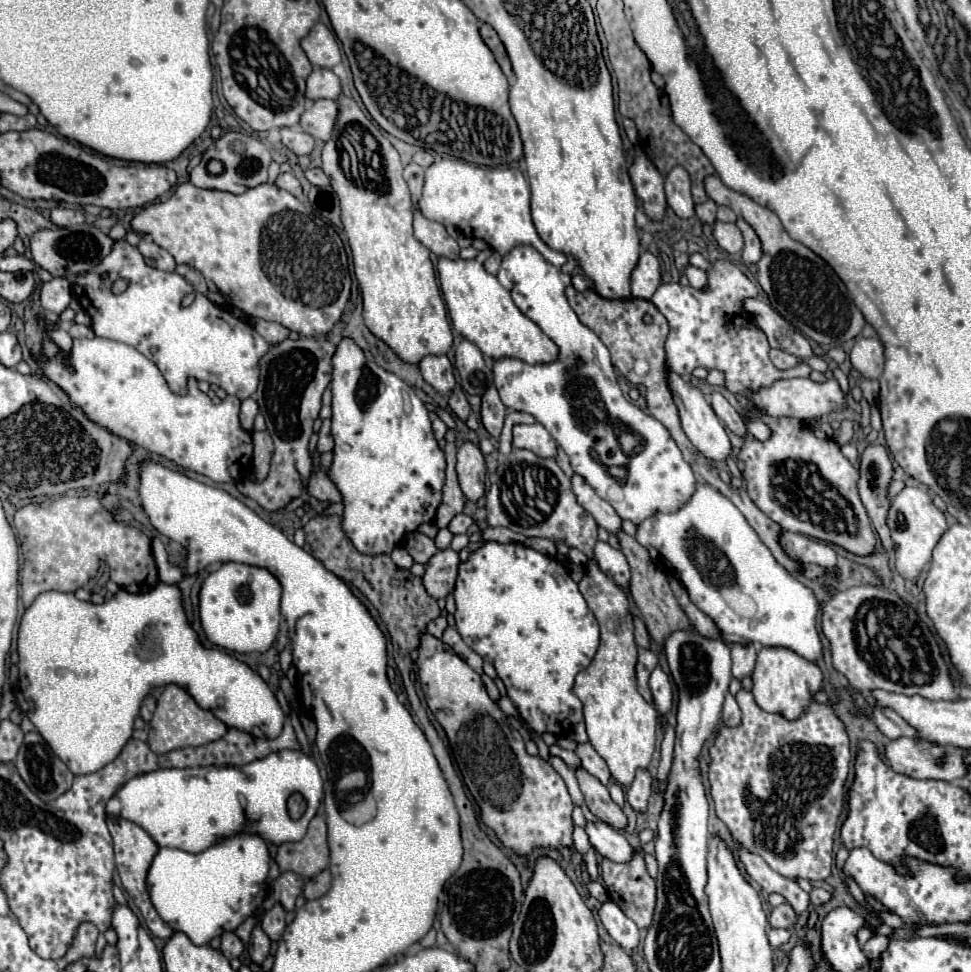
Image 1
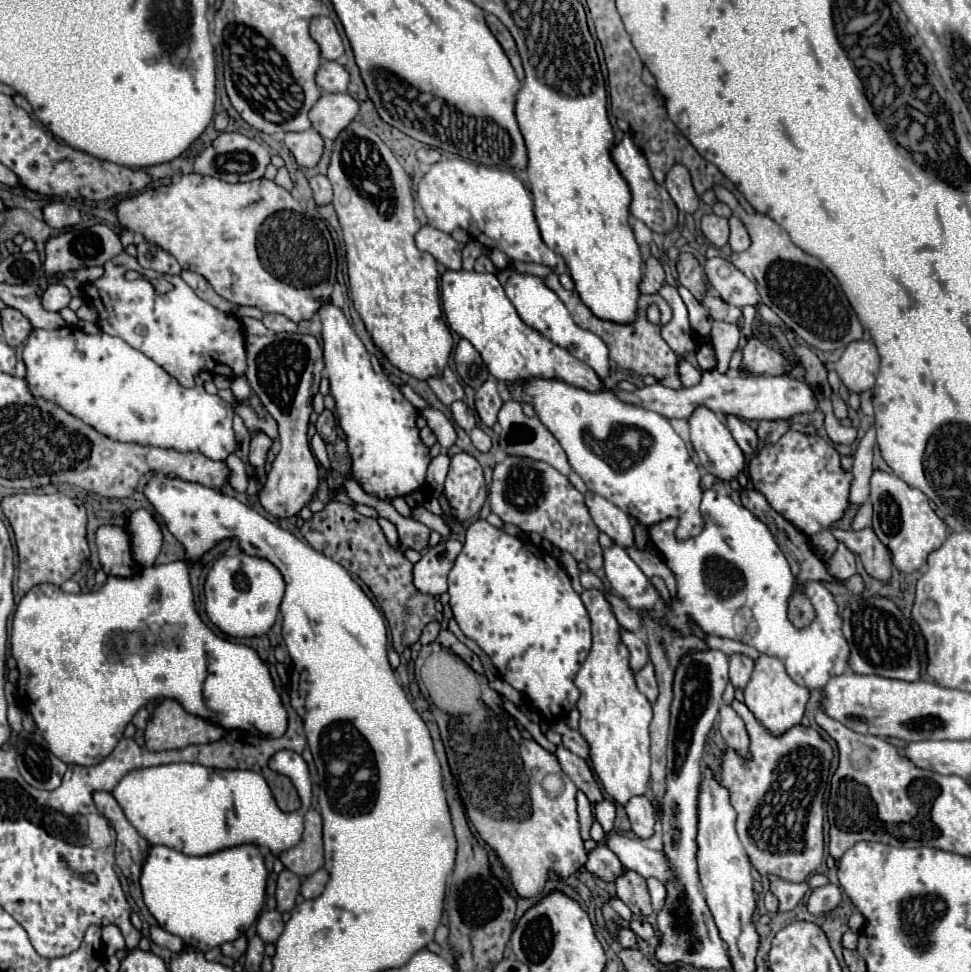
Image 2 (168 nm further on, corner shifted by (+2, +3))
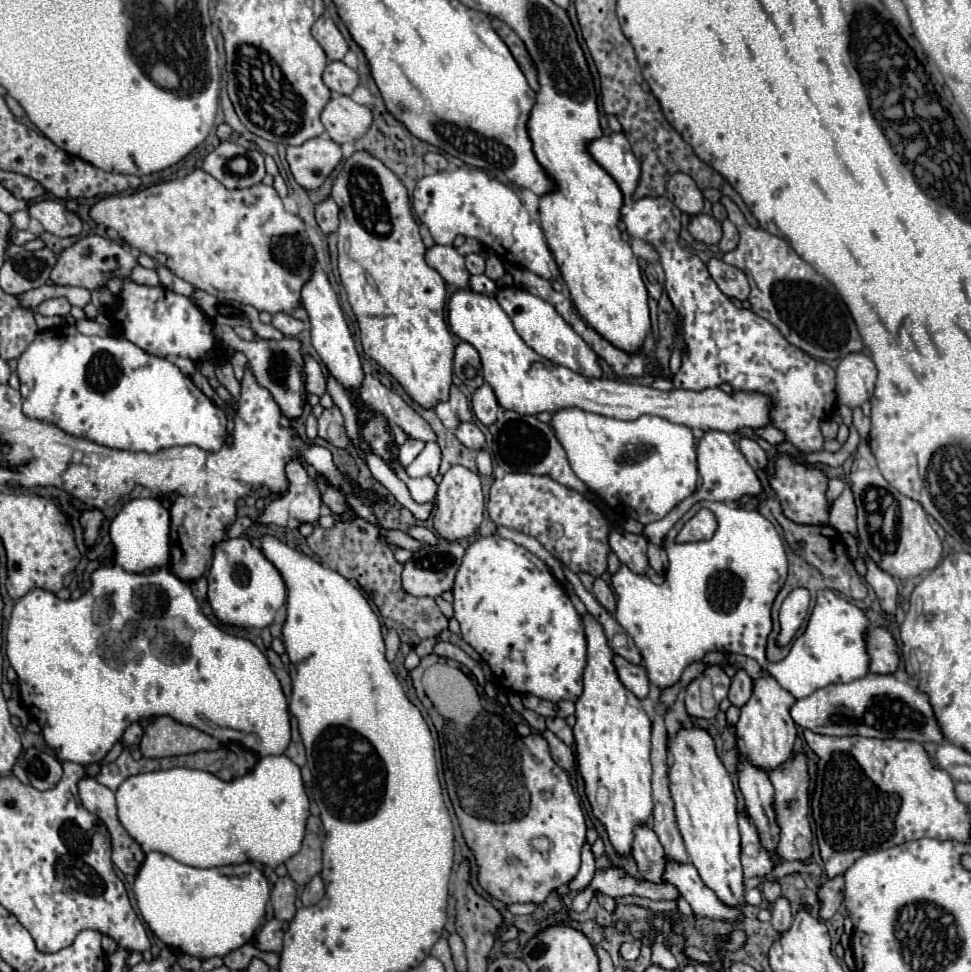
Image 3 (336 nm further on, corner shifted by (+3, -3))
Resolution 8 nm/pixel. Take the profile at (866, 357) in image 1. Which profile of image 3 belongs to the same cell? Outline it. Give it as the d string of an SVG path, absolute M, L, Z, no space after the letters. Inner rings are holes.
M862 352L848 354L836 368L836 380L838 380L836 384L838 402L848 408L858 408L866 400L870 400L874 392L876 366Z

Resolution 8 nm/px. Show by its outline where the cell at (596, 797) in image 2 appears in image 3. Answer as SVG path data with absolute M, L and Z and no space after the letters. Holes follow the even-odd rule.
M544 730L542 736L546 738L546 742L548 742L548 746L550 746L550 752L552 752L554 762L556 762L560 768L564 768L566 772L572 774L572 764L574 764L572 748L566 746L566 744L564 744L556 734L552 734L550 730Z

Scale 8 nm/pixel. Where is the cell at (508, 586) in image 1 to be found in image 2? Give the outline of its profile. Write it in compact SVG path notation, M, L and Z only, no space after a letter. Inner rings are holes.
M477 520L469 526L463 550L449 572L449 596L461 632L479 644L501 678L519 690L545 722L567 718L579 700L573 678L591 650L591 620L561 564L543 548L509 536L487 520Z

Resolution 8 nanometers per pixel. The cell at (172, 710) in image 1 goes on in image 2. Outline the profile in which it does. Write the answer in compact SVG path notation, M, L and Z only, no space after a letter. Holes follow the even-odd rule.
M165 698L165 700L159 702L159 706L153 710L153 714L149 718L149 724L145 728L145 746L153 752L173 750L173 748L185 748L185 746L191 746L191 744L217 742L223 734L225 734L225 730L221 726L215 726L201 716L189 714L177 700Z

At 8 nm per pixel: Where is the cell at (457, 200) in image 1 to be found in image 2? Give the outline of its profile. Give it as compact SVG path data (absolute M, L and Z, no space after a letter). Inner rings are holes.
M445 158L433 164L419 180L417 198L429 224L447 234L463 228L483 246L505 252L513 262L537 262L551 268L557 264L555 252L541 240L529 190L509 170L489 168L461 158Z

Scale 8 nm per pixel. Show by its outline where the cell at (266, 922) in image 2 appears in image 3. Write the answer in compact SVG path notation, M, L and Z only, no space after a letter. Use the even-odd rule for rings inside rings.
M268 920L256 934L254 938L254 946L258 946L258 950L264 952L276 952L280 954L282 950L282 938L284 938L284 930L282 930L282 922L280 920Z

